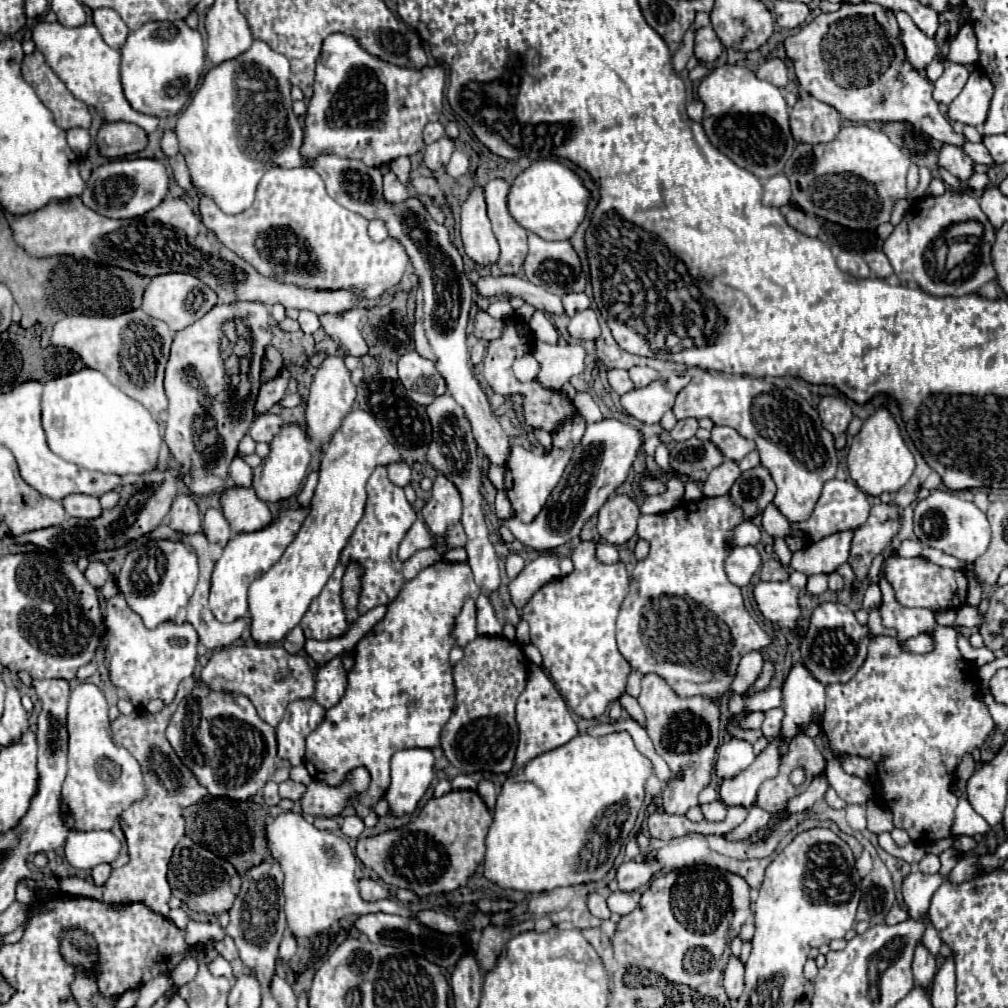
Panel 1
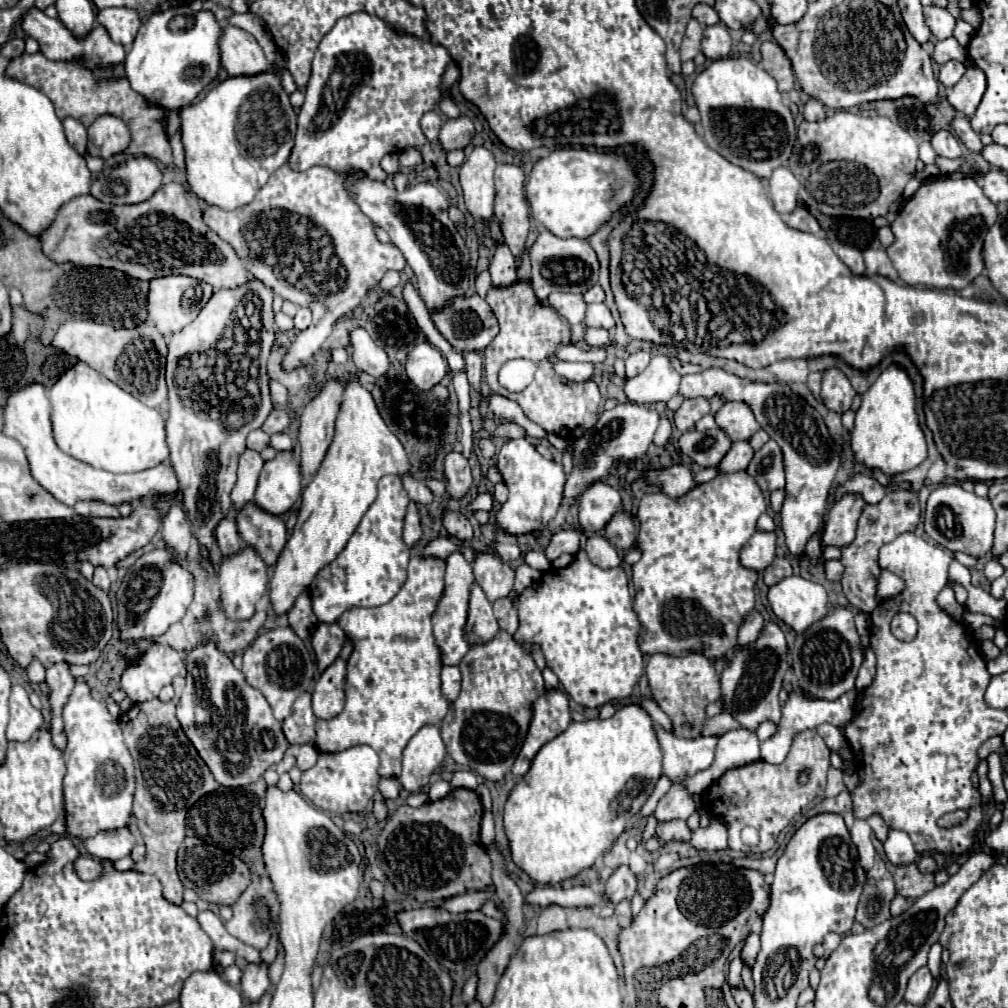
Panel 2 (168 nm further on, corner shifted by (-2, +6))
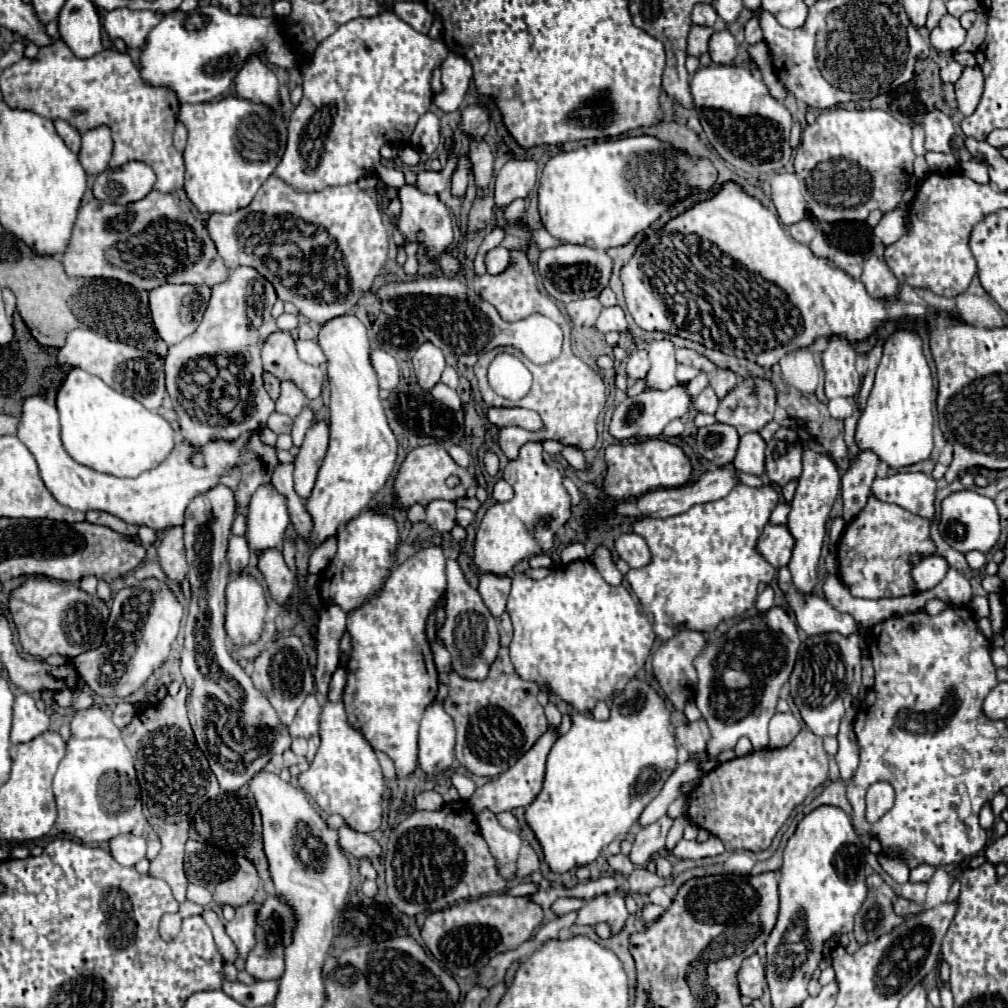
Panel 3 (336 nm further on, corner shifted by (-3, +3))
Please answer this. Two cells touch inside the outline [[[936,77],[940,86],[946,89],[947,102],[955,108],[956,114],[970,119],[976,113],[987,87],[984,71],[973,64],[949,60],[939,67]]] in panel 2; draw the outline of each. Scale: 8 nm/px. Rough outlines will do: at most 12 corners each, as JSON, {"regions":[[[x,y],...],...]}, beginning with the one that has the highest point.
{"regions":[[[949,60],[936,74],[942,88],[949,90],[966,73],[967,65]],[[967,65],[966,73],[946,90],[956,114],[970,119],[987,87],[984,71]]]}

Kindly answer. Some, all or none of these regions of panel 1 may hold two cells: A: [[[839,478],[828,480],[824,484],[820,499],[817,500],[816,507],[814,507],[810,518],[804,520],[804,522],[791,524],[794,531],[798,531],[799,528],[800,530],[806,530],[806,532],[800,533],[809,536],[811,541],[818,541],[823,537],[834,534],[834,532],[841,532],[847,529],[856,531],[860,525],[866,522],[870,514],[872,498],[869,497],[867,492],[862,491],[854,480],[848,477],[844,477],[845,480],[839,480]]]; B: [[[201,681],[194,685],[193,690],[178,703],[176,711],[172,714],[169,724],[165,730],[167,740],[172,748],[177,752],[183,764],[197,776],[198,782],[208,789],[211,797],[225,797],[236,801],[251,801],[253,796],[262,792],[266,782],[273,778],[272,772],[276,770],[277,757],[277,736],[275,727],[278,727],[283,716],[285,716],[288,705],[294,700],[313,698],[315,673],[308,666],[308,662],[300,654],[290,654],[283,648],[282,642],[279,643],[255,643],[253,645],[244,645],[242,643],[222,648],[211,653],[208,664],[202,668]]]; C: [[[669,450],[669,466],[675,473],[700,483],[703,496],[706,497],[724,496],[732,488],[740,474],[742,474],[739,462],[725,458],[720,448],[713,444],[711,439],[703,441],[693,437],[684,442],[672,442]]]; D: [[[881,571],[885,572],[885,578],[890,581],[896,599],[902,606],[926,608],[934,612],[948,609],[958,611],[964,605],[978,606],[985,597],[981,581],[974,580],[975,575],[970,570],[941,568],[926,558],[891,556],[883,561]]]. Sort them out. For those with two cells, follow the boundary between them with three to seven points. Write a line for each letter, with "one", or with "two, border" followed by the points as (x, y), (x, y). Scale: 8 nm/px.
A: one
B: two, border (200, 681), (212, 689), (242, 693), (257, 714), (274, 727)
C: two, border (725, 458), (703, 480), (702, 484)
D: two, border (965, 571), (968, 579), (965, 597), (967, 604)

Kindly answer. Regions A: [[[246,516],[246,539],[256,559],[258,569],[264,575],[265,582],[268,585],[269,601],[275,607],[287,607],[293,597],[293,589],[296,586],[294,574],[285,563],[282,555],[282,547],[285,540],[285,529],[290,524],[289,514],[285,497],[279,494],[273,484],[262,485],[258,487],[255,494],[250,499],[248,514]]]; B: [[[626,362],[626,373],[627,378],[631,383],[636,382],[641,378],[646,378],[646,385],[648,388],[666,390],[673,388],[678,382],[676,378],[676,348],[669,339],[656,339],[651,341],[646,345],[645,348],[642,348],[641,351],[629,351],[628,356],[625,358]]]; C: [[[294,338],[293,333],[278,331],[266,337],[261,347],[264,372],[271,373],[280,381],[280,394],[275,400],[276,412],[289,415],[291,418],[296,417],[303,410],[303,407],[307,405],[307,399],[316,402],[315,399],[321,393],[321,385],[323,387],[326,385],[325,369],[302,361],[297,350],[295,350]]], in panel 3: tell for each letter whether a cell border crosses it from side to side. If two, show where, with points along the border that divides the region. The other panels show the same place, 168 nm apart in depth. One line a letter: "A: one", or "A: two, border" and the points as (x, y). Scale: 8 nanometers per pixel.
A: two, border (281, 550), (278, 548), (267, 548), (257, 559)
B: two, border (645, 348), (649, 359), (646, 377)
C: two, border (280, 382), (286, 379), (291, 380), (301, 390), (306, 399)

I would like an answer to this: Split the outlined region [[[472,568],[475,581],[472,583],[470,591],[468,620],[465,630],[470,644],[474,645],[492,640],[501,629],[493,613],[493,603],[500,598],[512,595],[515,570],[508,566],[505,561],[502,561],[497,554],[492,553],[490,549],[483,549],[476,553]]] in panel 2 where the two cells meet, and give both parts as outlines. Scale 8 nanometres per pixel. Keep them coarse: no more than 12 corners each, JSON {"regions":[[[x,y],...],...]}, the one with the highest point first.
{"regions":[[[490,549],[476,553],[475,581],[490,602],[512,595],[515,570]],[[472,583],[466,635],[471,645],[492,640],[501,626],[493,603]]]}

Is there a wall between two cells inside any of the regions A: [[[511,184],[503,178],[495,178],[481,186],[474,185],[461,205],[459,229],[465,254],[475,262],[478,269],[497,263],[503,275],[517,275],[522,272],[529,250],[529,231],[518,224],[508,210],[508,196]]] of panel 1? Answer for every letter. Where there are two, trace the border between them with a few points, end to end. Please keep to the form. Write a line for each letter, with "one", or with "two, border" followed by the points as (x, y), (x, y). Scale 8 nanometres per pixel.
A: two, border (482, 186), (486, 213), (500, 250), (497, 262)

